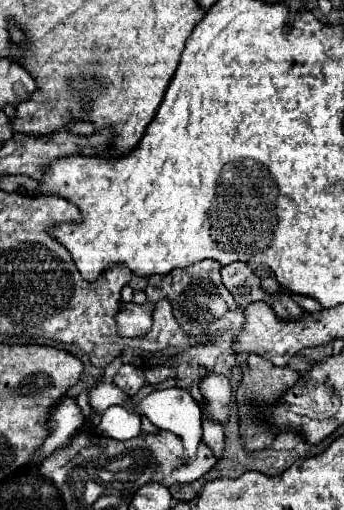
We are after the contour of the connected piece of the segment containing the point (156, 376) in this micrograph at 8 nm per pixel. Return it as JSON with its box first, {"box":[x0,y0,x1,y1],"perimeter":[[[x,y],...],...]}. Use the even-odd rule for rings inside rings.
{"box":[145,365,171,385],"perimeter":[[[157,365],[157,367],[147,369],[145,377],[147,377],[147,383],[149,383],[149,385],[159,385],[159,383],[163,383],[165,379],[171,377],[171,369],[169,369],[169,367],[159,367],[159,365]]]}

